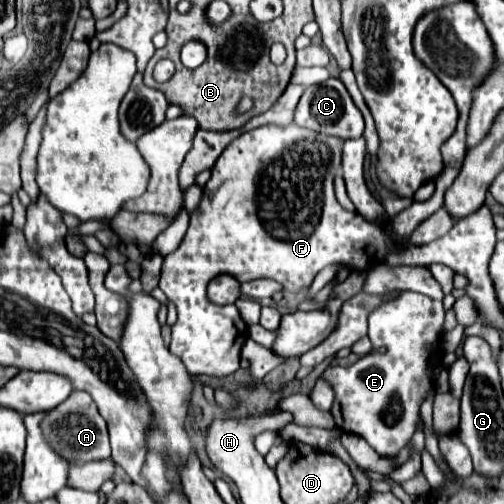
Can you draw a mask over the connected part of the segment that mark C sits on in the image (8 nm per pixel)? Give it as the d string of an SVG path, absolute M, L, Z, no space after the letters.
M333 77L321 85L311 85L305 89L305 93L297 105L297 111L295 111L295 123L301 127L307 127L307 129L313 129L317 133L335 135L341 139L355 139L355 137L363 135L361 111L355 107L345 85Z

